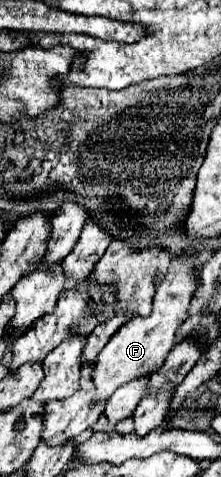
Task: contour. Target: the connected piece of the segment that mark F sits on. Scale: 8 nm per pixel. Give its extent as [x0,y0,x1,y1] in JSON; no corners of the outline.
[93,255,199,401]

